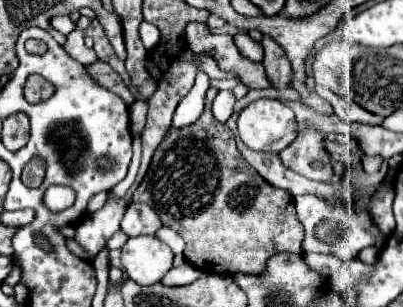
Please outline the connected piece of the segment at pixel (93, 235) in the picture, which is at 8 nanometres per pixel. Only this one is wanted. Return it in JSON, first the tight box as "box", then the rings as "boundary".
{"box":[75,200,123,260],"boundary":[[[109,200],[101,210],[85,216],[85,220],[77,224],[75,240],[83,246],[89,260],[95,260],[95,256],[105,248],[107,240],[119,230],[123,214],[123,200]]]}

